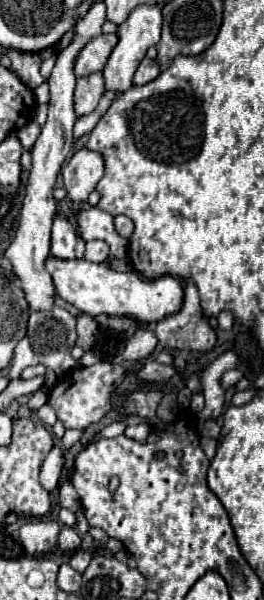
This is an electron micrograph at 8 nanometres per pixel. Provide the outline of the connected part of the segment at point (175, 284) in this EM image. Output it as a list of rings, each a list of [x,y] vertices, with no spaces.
[[[46,259],[46,269],[54,279],[56,293],[72,303],[78,311],[88,315],[112,315],[112,317],[128,317],[142,323],[158,323],[164,317],[176,315],[182,309],[184,287],[178,277],[158,277],[158,279],[140,279],[136,273],[118,273],[106,267],[104,263],[90,263],[84,259]]]

